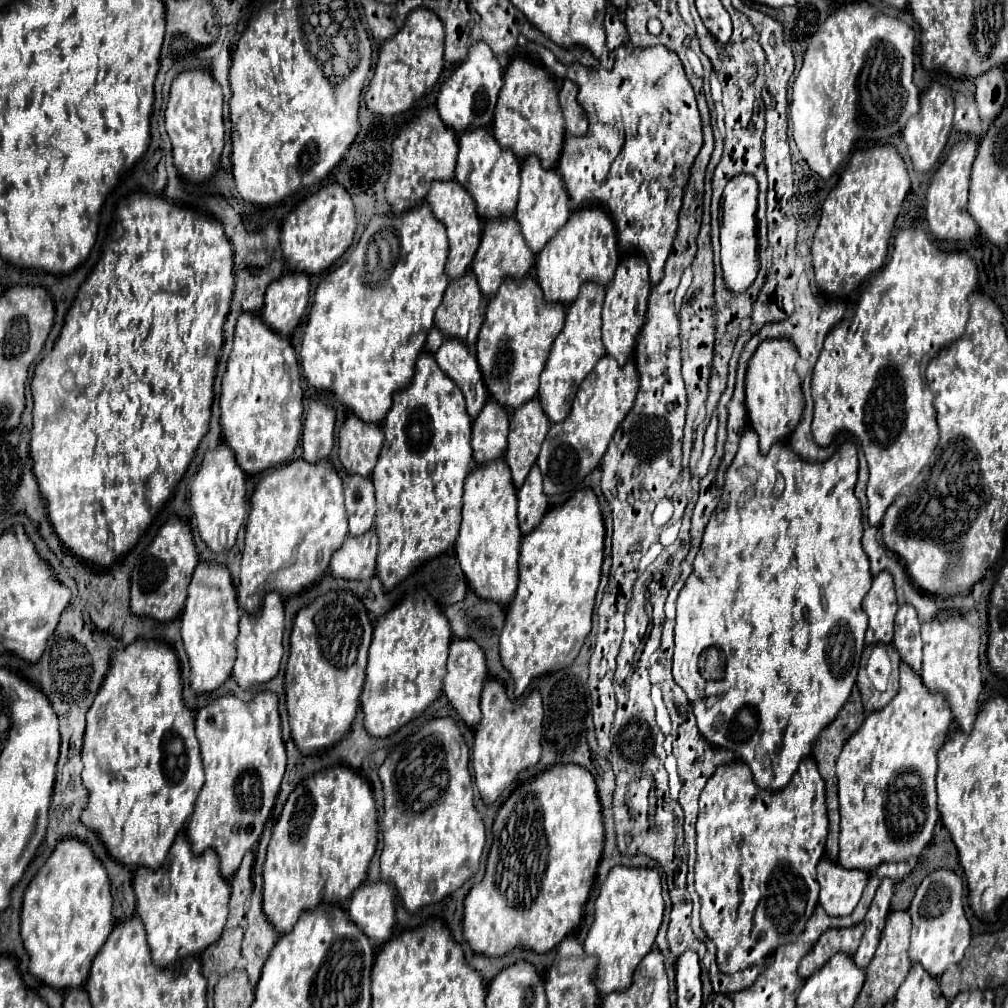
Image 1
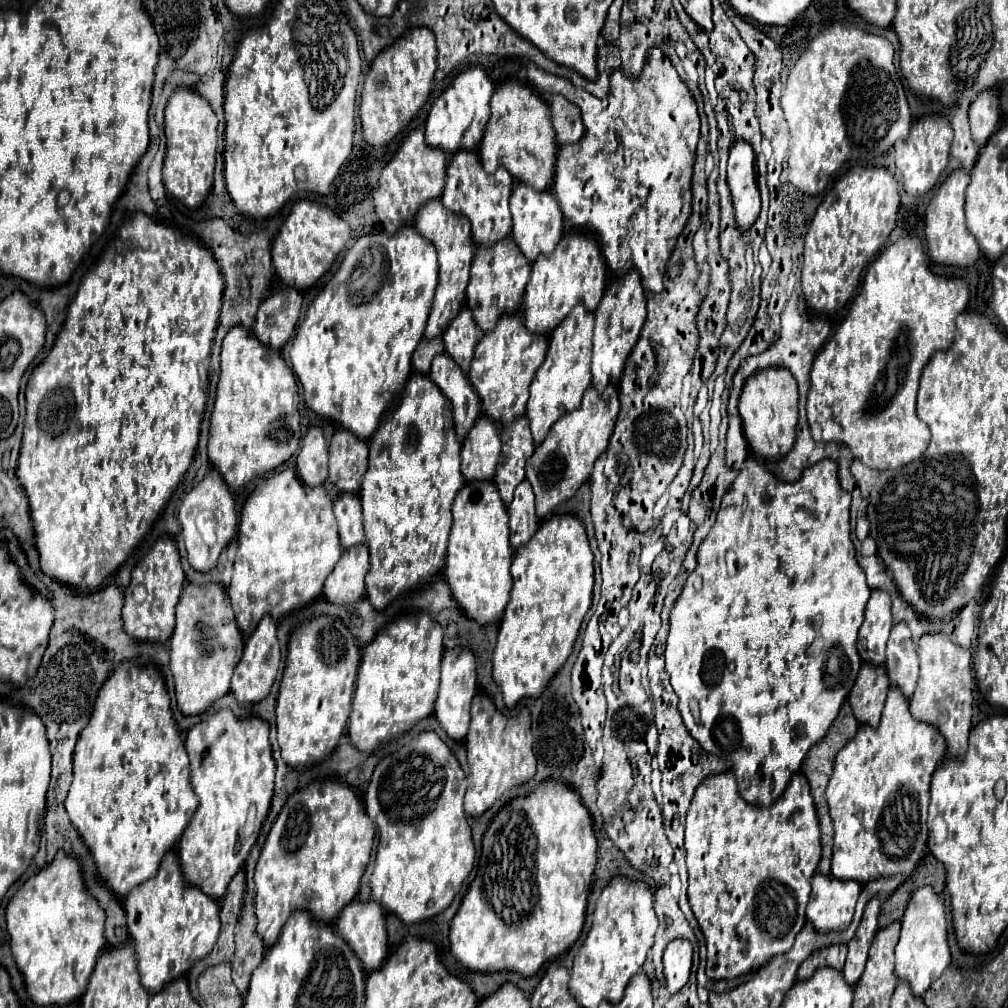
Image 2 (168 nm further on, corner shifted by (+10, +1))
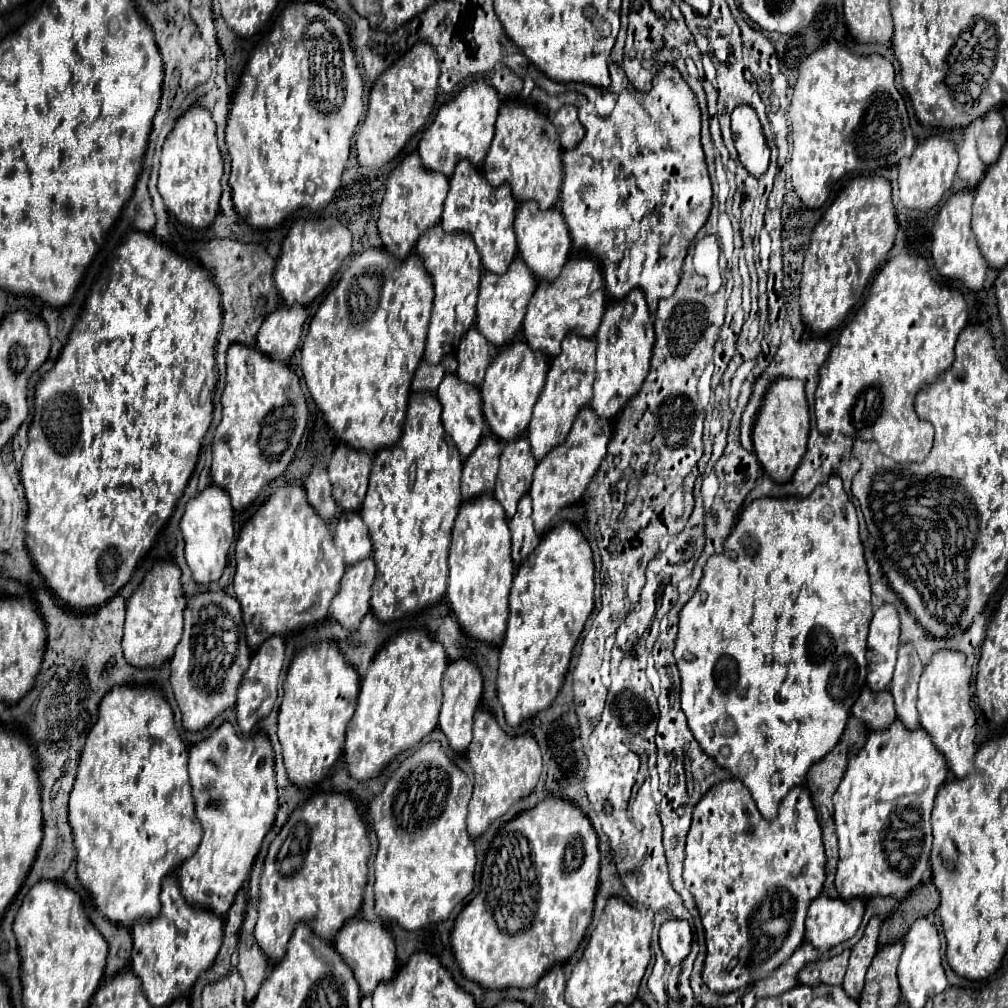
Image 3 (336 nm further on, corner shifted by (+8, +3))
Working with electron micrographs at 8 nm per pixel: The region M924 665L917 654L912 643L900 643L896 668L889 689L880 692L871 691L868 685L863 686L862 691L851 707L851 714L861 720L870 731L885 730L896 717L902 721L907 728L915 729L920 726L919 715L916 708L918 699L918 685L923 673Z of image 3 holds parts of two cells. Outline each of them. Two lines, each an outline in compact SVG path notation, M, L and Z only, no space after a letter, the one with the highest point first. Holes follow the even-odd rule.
M900 643L896 668L888 690L893 695L896 717L910 729L920 726L916 702L923 669L924 665L912 643Z
M865 685L851 707L851 714L870 731L885 730L896 718L893 695L888 689L874 692Z

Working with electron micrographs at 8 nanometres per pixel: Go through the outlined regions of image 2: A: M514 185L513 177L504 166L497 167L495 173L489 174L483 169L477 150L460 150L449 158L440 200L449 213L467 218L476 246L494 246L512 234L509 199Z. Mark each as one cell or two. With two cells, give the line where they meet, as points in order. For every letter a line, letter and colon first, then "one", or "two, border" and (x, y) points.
A: one

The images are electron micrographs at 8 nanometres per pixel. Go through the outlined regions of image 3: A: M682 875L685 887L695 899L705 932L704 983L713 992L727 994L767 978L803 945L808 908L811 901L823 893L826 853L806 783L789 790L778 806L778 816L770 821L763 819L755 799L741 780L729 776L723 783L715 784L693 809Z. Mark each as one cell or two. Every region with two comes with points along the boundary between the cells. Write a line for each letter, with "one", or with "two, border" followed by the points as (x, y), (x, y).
A: one

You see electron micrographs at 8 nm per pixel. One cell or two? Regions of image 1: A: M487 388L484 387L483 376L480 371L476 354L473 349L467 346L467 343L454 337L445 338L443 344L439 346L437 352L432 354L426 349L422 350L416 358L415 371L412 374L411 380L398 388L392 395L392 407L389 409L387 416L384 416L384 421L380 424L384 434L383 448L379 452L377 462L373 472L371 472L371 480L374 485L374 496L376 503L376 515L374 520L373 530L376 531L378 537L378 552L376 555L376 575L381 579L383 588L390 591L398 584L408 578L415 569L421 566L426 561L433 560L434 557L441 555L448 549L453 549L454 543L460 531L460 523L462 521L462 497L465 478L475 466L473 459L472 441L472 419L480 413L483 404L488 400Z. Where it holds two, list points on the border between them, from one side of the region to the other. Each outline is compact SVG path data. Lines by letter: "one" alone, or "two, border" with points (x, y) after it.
A: two, border (434, 354), (433, 356), (438, 366), (462, 392), (466, 411), (472, 418)

